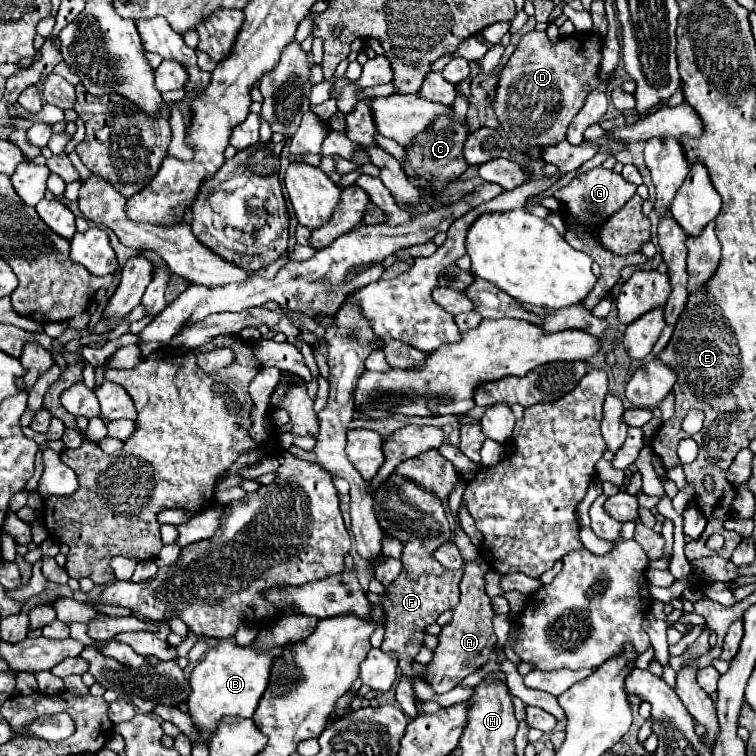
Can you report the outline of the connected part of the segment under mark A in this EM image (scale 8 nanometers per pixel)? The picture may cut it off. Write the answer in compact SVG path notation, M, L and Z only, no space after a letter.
M477 557L473 561L463 563L463 579L461 579L461 601L453 611L451 621L437 635L439 645L433 651L433 659L425 665L425 681L433 687L437 695L451 691L457 687L467 675L479 671L495 651L497 637L493 633L493 617L495 611L491 607L491 599L485 593L483 575L489 571L489 565Z

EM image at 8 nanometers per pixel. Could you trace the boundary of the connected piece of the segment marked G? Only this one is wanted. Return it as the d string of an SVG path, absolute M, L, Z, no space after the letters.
M595 167L587 173L581 173L577 177L573 177L565 187L559 187L553 191L553 197L561 203L561 209L565 209L567 219L565 219L565 241L569 245L573 245L577 251L585 251L599 267L601 267L601 277L597 279L593 291L589 293L589 299L583 299L581 305L585 309L593 309L603 297L607 297L613 289L613 285L619 281L619 273L623 267L627 265L643 265L647 261L647 257L643 253L635 253L635 255L613 255L609 253L609 249L601 247L601 241L597 239L597 231L601 227L601 223L605 223L605 219L609 219L609 215L617 213L633 195L635 189L631 183L627 183L621 175L607 171L603 167Z

